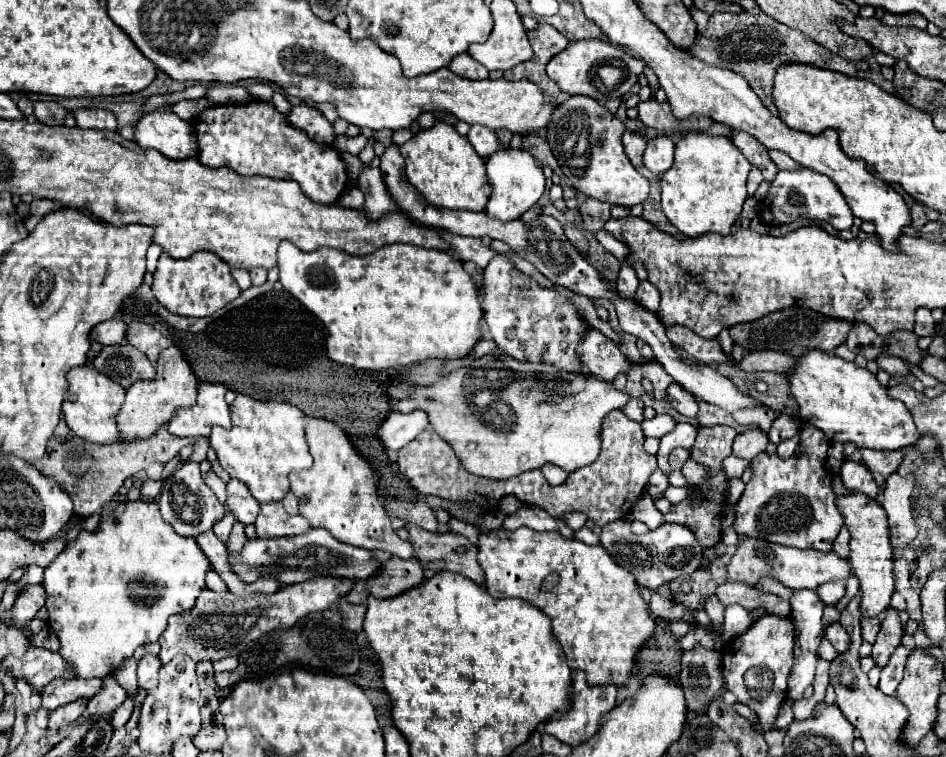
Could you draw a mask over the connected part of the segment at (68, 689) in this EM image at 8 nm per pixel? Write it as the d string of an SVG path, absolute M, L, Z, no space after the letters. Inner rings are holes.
M94 677L94 679L56 679L52 681L46 691L42 693L42 707L44 709L56 709L60 705L72 703L80 697L94 697L98 691L102 689L102 679Z

